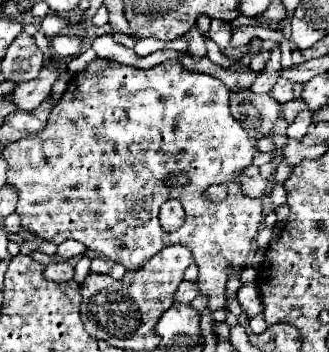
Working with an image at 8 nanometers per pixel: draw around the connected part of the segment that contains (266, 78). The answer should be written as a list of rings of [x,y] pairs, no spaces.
[[[274,47],[272,57],[264,69],[264,73],[260,73],[260,77],[254,81],[252,85],[252,93],[268,93],[274,83],[278,81],[278,71],[280,71],[280,47]]]

